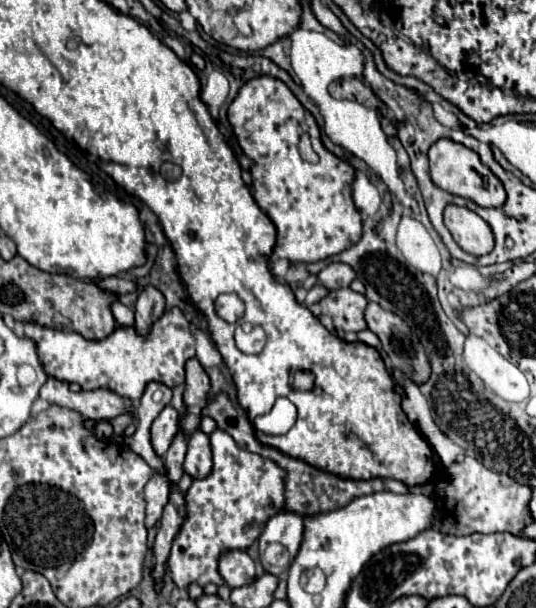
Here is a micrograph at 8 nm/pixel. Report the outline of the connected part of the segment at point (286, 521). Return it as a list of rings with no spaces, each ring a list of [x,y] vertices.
[[[283,509],[281,513],[273,515],[267,521],[267,525],[259,537],[259,553],[263,557],[269,543],[281,543],[283,547],[287,547],[289,555],[295,557],[299,551],[301,539],[303,539],[303,517],[293,511]]]

